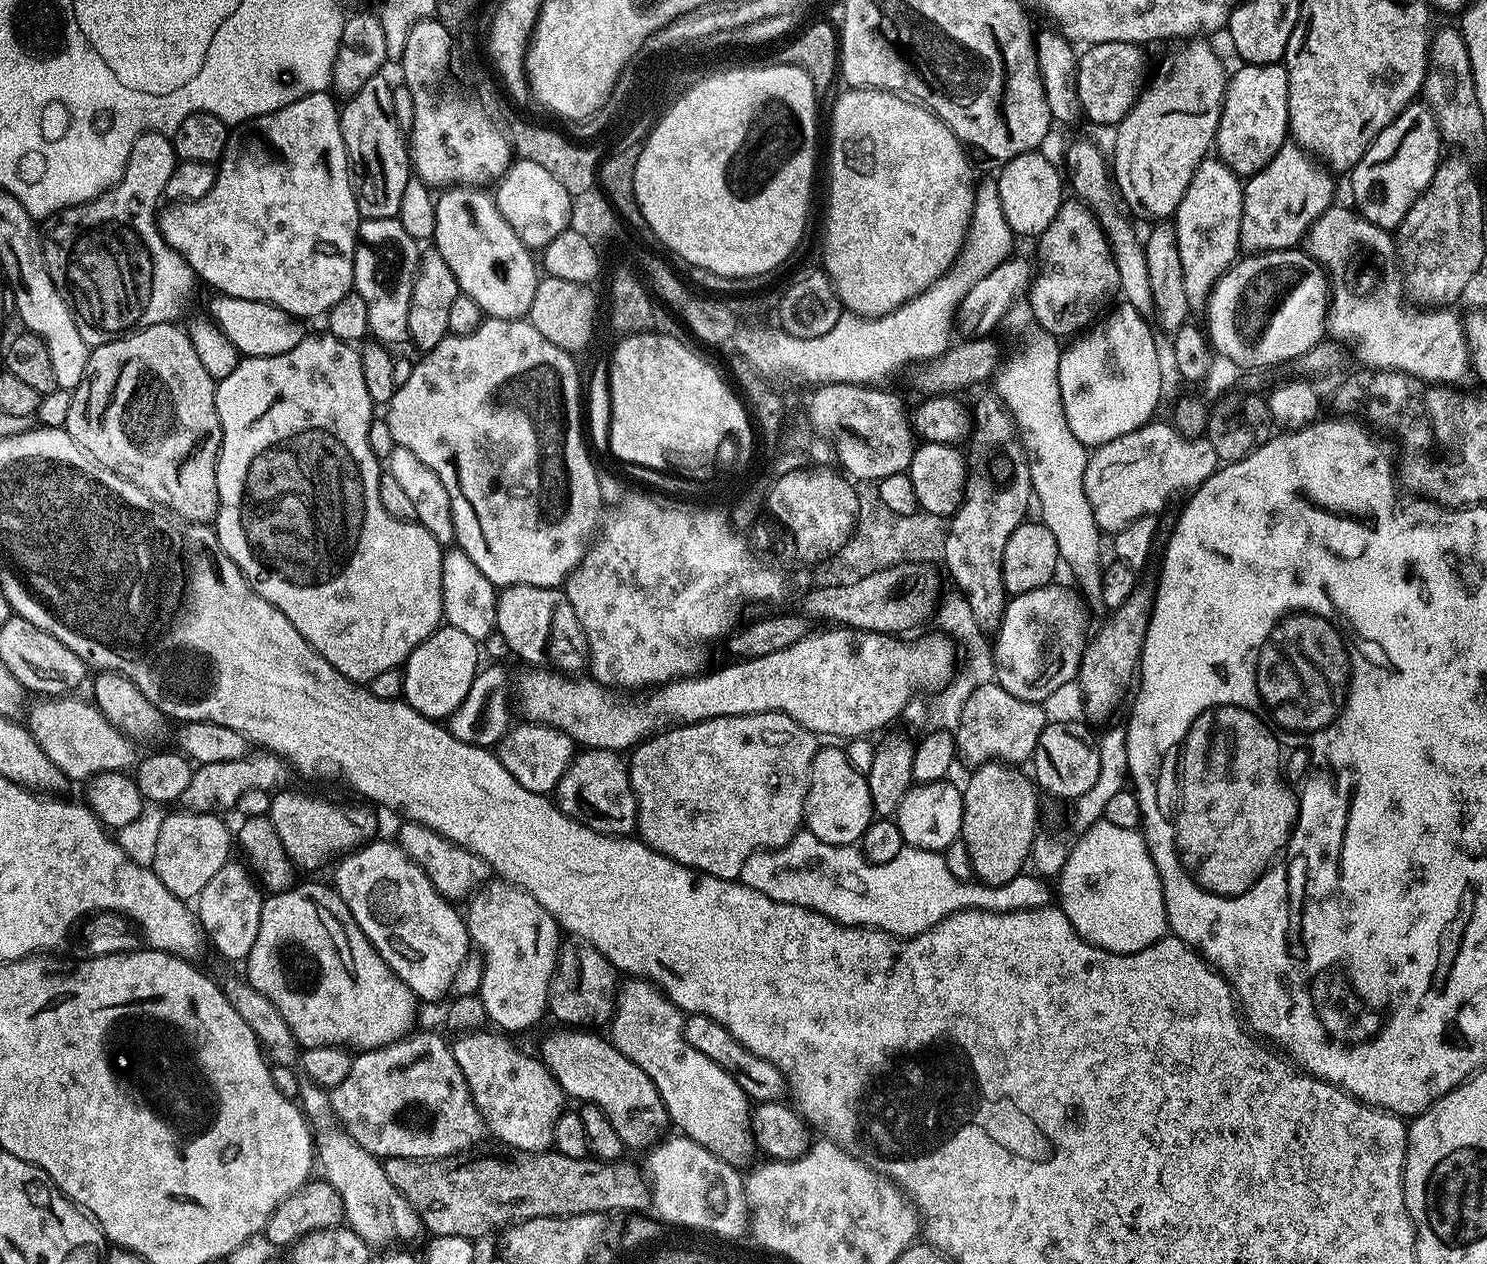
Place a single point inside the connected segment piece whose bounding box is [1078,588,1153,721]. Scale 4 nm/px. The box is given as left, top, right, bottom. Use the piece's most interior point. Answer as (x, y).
(1111, 660)

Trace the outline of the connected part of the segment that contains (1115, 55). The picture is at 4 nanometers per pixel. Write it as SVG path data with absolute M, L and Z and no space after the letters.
M1102 42L1101 44L1093 44L1091 46L1085 47L1083 49L1085 52L1081 51L1079 53L1077 62L1076 62L1076 97L1078 98L1078 102L1080 103L1081 113L1086 117L1089 116L1090 119L1093 120L1096 124L1109 124L1109 126L1115 126L1119 124L1122 118L1126 118L1126 114L1129 110L1134 106L1134 102L1136 101L1138 93L1142 88L1142 80L1140 84L1140 75L1144 72L1144 56L1139 47L1134 44L1127 44L1126 42Z

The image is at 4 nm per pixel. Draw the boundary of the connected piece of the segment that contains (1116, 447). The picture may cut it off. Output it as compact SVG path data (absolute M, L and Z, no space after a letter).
M1146 423L1122 438L1101 444L1089 455L1084 489L1101 533L1122 532L1135 520L1160 514L1172 496L1191 493L1216 472L1216 451L1208 439L1189 438L1171 423L1156 423Z

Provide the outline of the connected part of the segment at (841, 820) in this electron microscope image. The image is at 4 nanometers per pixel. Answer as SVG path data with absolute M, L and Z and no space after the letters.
M821 747L816 753L812 763L812 777L808 783L808 793L804 799L803 823L807 831L813 832L816 837L827 844L855 845L863 837L864 831L872 825L874 813L871 804L870 786L867 775L854 766L850 766L850 758L843 747L824 748Z

